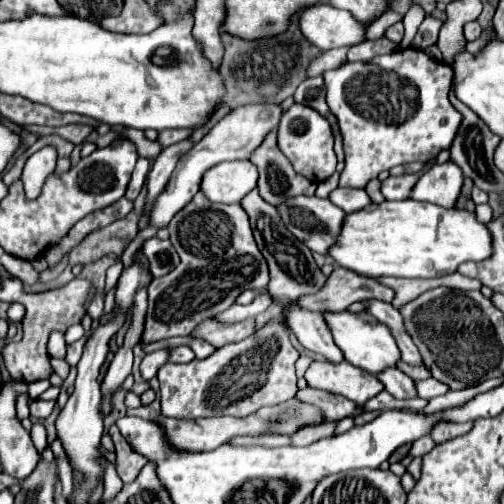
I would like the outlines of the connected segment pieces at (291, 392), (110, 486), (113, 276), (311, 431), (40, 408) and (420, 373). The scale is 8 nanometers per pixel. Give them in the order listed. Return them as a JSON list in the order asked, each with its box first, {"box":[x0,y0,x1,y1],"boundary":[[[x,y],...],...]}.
[{"box":[158,320,298,420],"boundary":[[[274,320],[242,342],[226,344],[204,360],[188,364],[166,362],[158,370],[162,416],[178,420],[196,420],[210,416],[248,416],[262,406],[280,404],[296,396],[294,364],[298,350],[292,346],[288,328]]]},{"box":[102,462,122,502],"boundary":[[[110,462],[110,464],[106,464],[106,478],[104,478],[104,486],[106,486],[106,490],[104,490],[102,502],[106,502],[106,500],[114,498],[114,496],[120,492],[120,488],[122,488],[122,480],[120,480],[120,476],[116,474],[116,470],[114,470],[112,462]]]},{"box":[106,260,122,294],"boundary":[[[118,260],[116,264],[112,264],[110,268],[108,268],[108,272],[106,272],[106,294],[112,290],[112,286],[118,282],[118,276],[120,276],[120,272],[122,272],[122,260]]]},{"box":[292,422,334,446],"boundary":[[[326,422],[326,424],[318,424],[318,426],[306,426],[292,436],[292,442],[294,442],[294,446],[308,446],[320,438],[332,436],[332,432],[334,432],[334,422]]]},{"box":[30,400,56,420],"boundary":[[[32,400],[30,402],[30,414],[34,418],[42,420],[42,418],[50,416],[50,412],[54,410],[54,404],[56,404],[56,400]]]},{"box":[398,360,430,380],"boundary":[[[400,360],[400,362],[398,362],[398,368],[400,368],[402,372],[406,372],[412,380],[424,380],[424,378],[428,378],[428,376],[430,376],[428,368],[426,368],[426,366],[422,366],[422,364],[412,366],[412,364],[406,364],[404,360]]]}]

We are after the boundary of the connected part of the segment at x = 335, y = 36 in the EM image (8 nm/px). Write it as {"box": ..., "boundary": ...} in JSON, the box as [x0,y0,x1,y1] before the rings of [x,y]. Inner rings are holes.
{"box":[298,4,366,50],"boundary":[[[314,4],[298,10],[298,26],[302,34],[320,50],[356,46],[364,42],[366,26],[346,10],[330,4]]]}

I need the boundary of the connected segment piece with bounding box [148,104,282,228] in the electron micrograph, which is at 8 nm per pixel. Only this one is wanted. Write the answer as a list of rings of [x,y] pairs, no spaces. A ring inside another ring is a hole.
[[[248,104],[234,108],[228,116],[224,116],[194,148],[190,148],[180,160],[176,170],[172,172],[172,178],[168,180],[164,192],[154,200],[150,214],[148,214],[148,226],[164,228],[174,218],[176,212],[180,212],[200,190],[202,176],[208,168],[224,162],[224,160],[248,160],[250,152],[258,148],[264,140],[264,136],[270,132],[270,128],[278,126],[282,116],[282,110],[278,104]]]

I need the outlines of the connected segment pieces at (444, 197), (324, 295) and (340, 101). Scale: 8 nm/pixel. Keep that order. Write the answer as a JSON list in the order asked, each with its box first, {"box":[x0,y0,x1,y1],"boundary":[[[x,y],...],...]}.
[{"box":[410,160,462,208],"boundary":[[[448,160],[444,164],[434,164],[418,178],[410,190],[410,198],[432,202],[442,208],[454,208],[460,196],[462,180],[462,170],[454,162]]]},{"box":[298,266,394,312],"boundary":[[[336,266],[326,286],[316,294],[302,296],[298,304],[314,312],[342,312],[354,302],[362,302],[362,300],[392,302],[392,298],[394,298],[392,288],[380,284],[374,278],[366,278],[352,270]]]},{"box":[322,48,462,188],"boundary":[[[402,48],[372,62],[346,62],[322,74],[326,102],[338,118],[344,138],[346,166],[340,186],[364,188],[380,172],[398,164],[430,162],[440,150],[448,150],[460,128],[462,114],[448,100],[452,68],[422,50]]]}]

